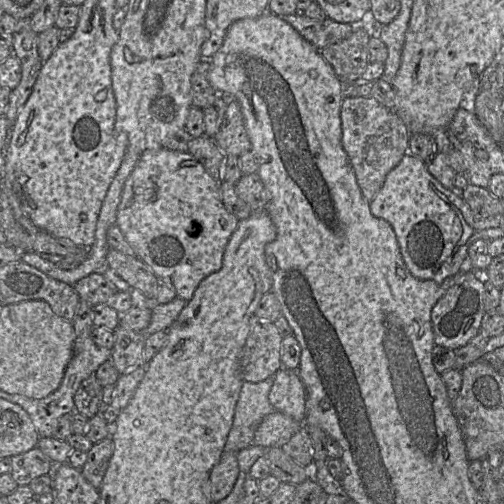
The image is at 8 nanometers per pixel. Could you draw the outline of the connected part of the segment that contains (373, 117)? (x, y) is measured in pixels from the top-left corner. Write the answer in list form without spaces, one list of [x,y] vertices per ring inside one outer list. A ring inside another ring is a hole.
[[[345,96],[340,110],[342,146],[355,173],[359,189],[371,202],[382,188],[387,174],[409,152],[410,131],[404,121],[374,97]]]

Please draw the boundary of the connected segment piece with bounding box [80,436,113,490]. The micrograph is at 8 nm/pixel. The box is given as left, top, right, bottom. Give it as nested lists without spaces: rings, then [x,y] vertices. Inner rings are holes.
[[[111,436],[94,443],[87,452],[87,460],[80,469],[83,477],[96,489],[100,489],[110,459],[113,454],[113,440]]]

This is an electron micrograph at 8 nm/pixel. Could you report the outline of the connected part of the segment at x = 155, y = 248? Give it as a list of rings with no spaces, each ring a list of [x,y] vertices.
[[[166,147],[156,150],[146,150],[142,153],[136,166],[124,183],[121,200],[117,209],[116,225],[124,238],[131,245],[136,256],[144,261],[158,278],[168,280],[175,288],[178,297],[190,301],[196,289],[206,277],[219,271],[223,265],[223,256],[230,237],[238,226],[239,219],[231,214],[223,204],[220,194],[220,183],[207,169],[189,152],[170,150]]]

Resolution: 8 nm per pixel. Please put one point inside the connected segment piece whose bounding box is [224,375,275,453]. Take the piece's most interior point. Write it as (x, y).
(253, 405)

